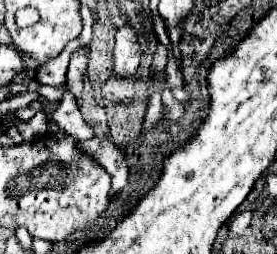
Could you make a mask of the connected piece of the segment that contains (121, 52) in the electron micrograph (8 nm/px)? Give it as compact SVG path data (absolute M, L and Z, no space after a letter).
M120 27L114 47L114 73L120 77L132 77L140 63L140 49L136 35L130 27Z

